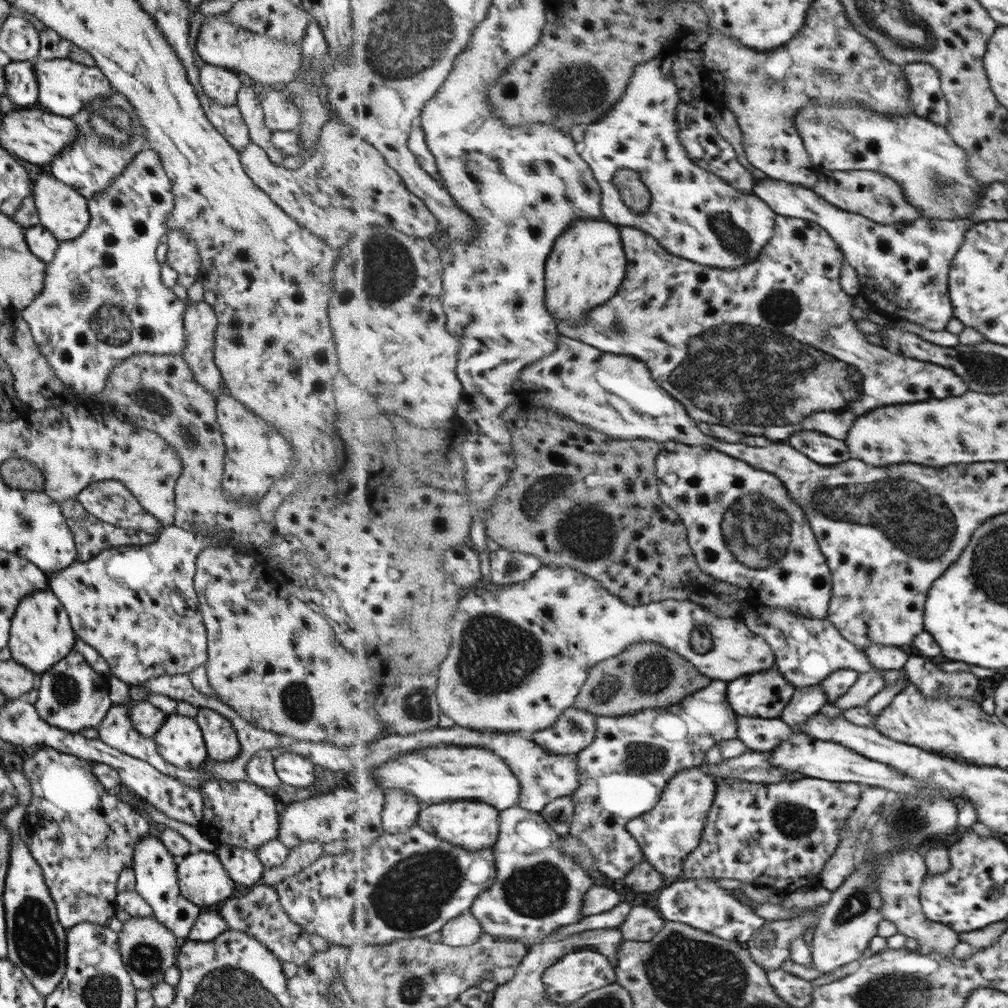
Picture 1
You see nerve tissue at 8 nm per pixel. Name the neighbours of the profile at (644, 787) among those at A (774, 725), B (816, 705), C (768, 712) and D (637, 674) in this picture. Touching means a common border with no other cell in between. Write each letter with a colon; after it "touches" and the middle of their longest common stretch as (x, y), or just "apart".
A: touches (737, 725)
B: apart
C: touches (729, 701)
D: touches (655, 706)

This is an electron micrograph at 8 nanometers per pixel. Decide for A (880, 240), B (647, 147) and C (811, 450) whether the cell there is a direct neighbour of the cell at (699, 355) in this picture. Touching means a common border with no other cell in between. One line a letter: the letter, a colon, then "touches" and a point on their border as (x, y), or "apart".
A: touches (822, 227)
B: touches (694, 260)
C: touches (818, 431)

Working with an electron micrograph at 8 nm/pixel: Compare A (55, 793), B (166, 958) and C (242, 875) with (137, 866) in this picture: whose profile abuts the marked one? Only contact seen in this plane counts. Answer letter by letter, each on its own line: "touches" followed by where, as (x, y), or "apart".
A: touches (133, 848)
B: touches (166, 928)
C: apart

